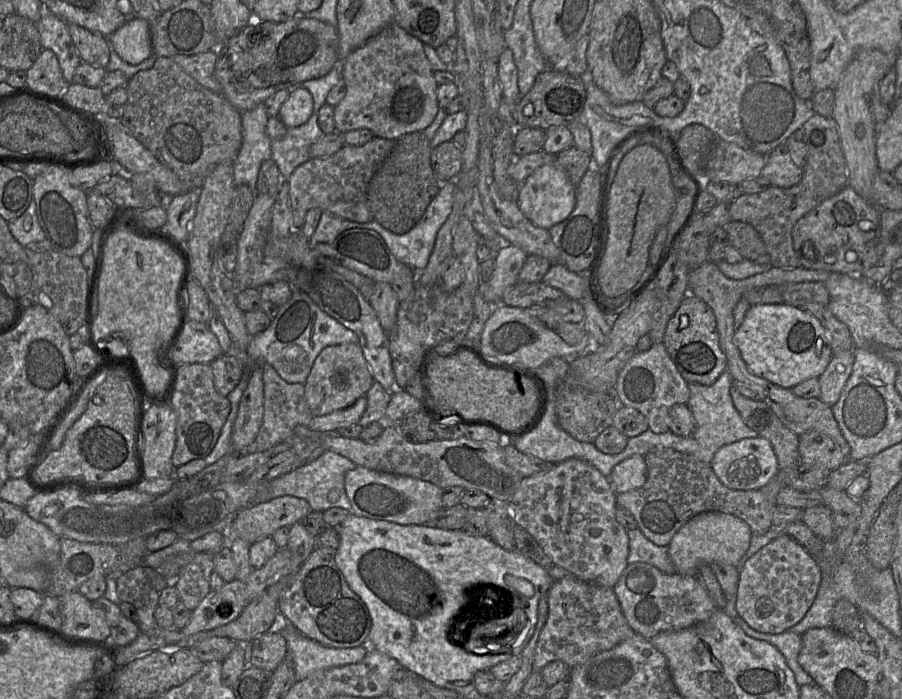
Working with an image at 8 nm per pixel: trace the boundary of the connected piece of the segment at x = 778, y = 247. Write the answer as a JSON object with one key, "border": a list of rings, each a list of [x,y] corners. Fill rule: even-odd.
{"border":[[[815,113],[806,121],[803,130],[804,142],[808,147],[808,158],[803,169],[802,180],[789,188],[769,186],[760,193],[742,194],[729,204],[730,221],[749,223],[756,229],[766,246],[773,267],[800,267],[793,248],[793,227],[804,215],[848,185],[847,165],[834,118],[826,118]]]}

